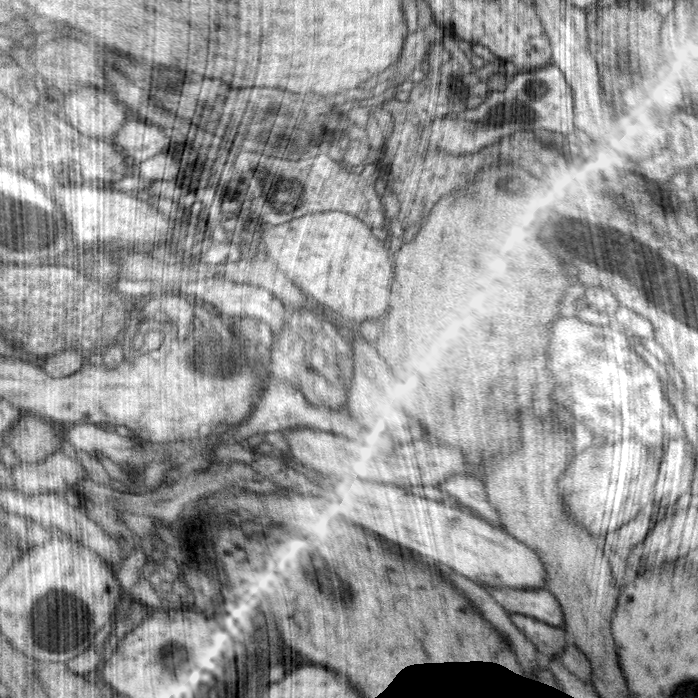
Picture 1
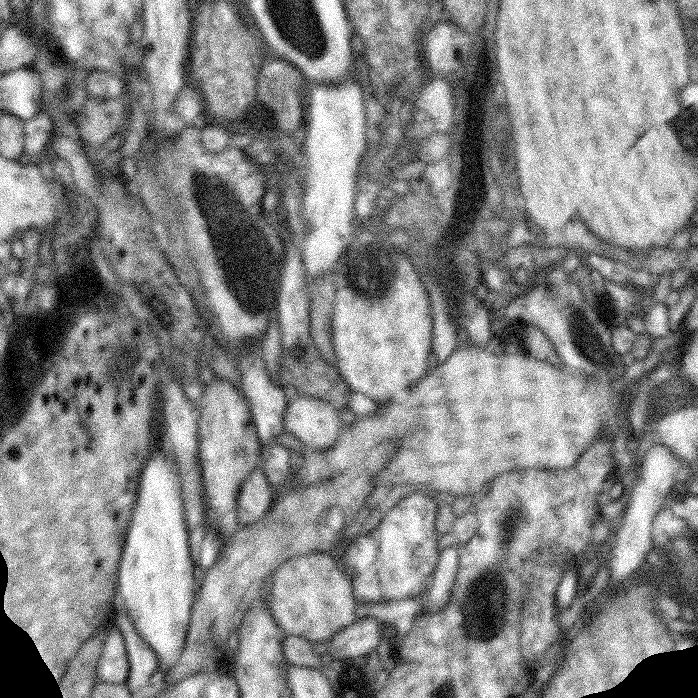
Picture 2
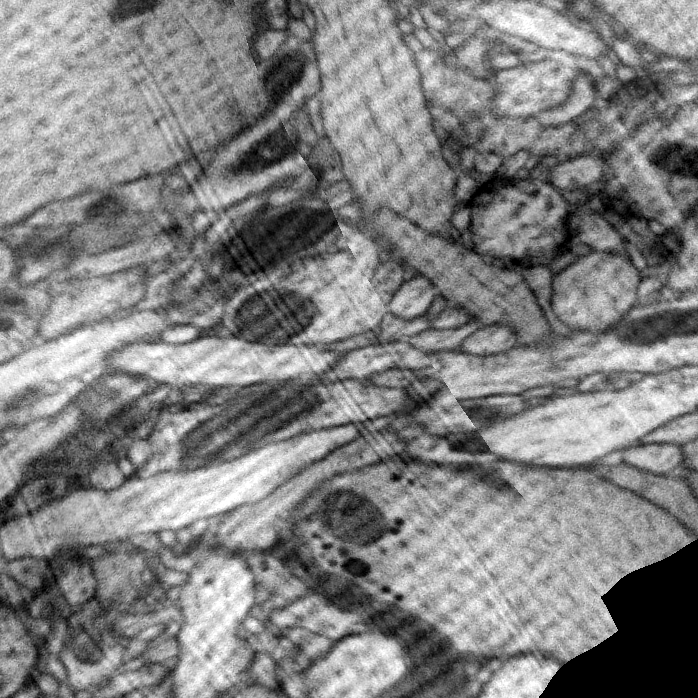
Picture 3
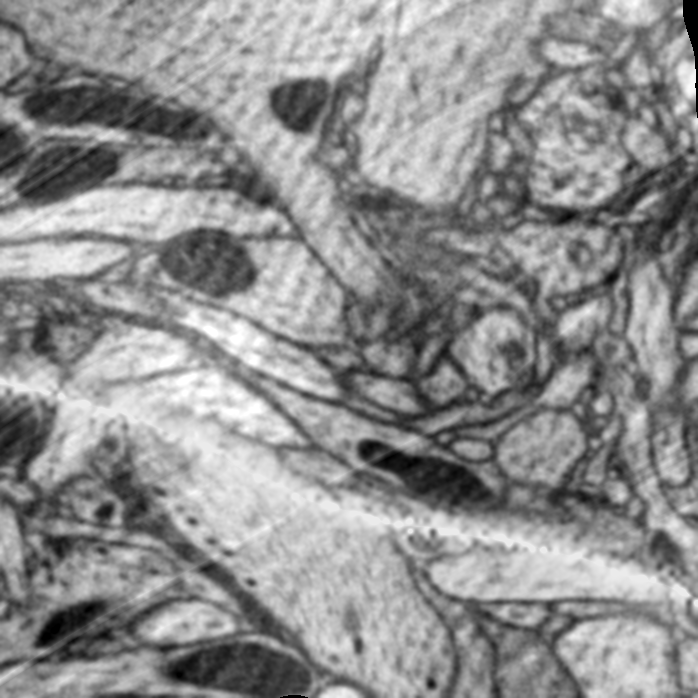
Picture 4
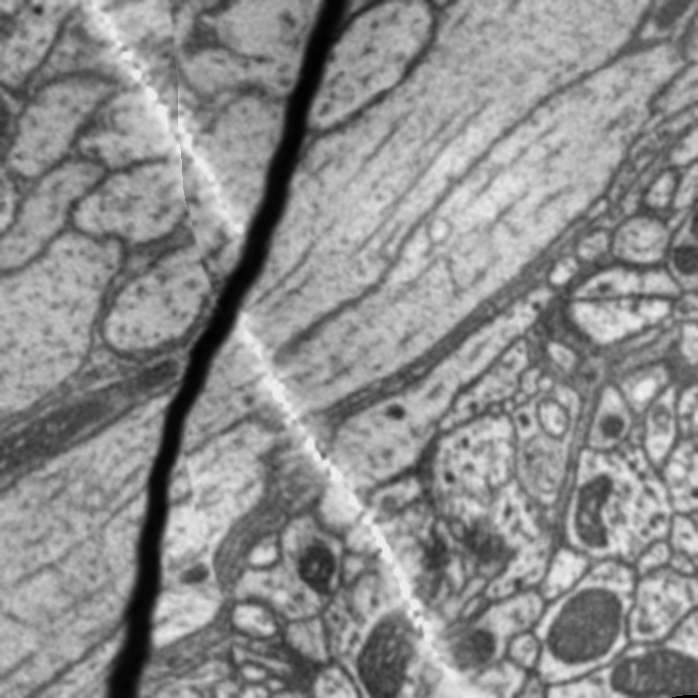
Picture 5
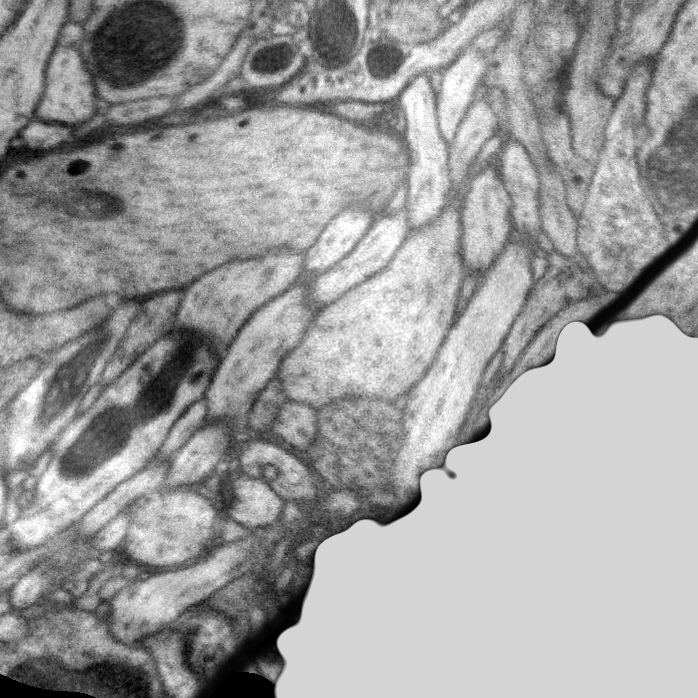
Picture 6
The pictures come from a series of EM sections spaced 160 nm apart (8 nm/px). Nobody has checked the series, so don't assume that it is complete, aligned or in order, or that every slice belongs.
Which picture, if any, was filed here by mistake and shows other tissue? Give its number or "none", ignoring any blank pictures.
5

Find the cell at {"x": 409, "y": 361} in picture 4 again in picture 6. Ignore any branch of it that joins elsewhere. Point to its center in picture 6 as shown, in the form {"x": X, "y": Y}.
{"x": 295, "y": 424}

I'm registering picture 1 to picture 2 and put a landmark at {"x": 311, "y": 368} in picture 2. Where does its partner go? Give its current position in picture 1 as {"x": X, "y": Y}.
{"x": 338, "y": 351}

